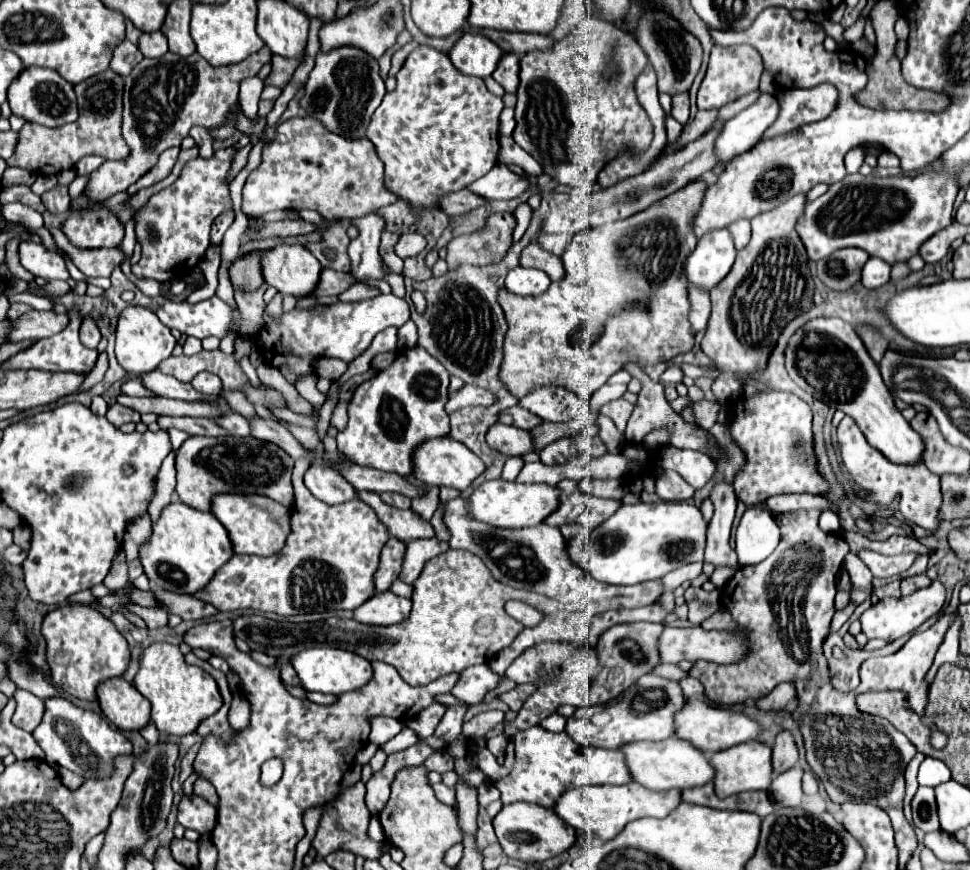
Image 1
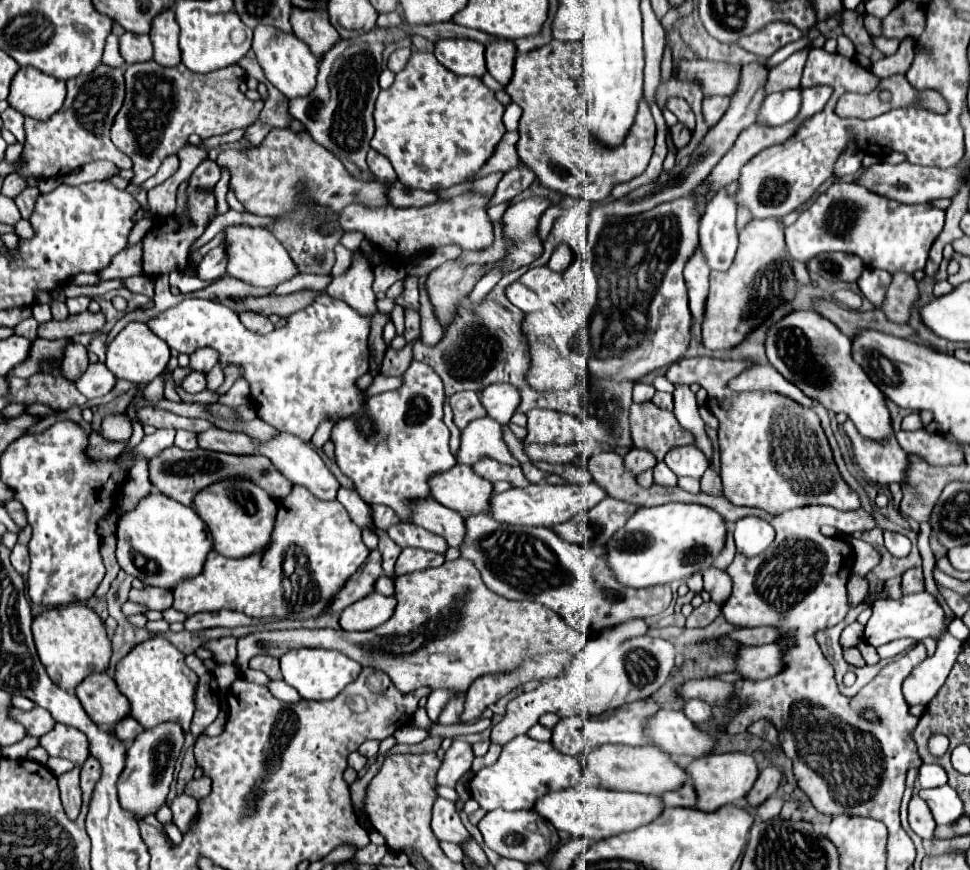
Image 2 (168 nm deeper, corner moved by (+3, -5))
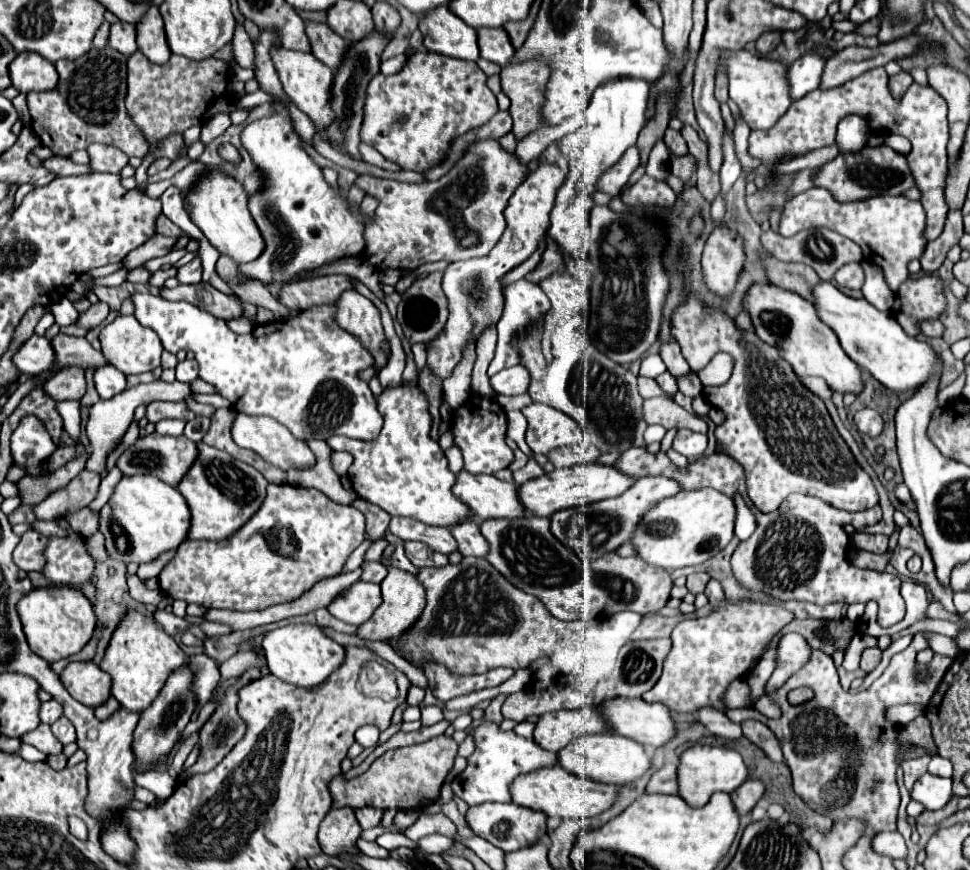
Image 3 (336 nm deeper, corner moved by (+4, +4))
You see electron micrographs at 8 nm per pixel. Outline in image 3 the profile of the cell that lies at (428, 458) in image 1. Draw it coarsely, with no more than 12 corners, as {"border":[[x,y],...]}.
{"border":[[457,474],[453,492],[479,520],[521,518],[515,482]]}

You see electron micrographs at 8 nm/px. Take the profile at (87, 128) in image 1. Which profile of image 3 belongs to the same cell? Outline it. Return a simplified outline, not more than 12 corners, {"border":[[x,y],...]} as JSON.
{"border":[[105,46],[57,62],[29,92],[33,132],[55,156],[95,142],[149,152],[131,122],[127,56]]}

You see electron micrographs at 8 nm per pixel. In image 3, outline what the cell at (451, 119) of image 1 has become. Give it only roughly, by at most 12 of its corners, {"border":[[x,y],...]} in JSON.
{"border":[[417,52],[367,84],[361,142],[405,170],[499,108],[475,62]]}

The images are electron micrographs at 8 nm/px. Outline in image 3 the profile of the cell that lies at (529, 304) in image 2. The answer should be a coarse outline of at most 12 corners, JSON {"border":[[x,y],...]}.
{"border":[[529,280],[505,288],[489,376],[521,362],[517,338],[551,302]]}

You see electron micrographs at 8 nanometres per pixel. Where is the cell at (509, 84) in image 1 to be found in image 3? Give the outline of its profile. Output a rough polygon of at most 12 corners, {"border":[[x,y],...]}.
{"border":[[479,28],[481,58],[507,66],[515,54],[503,28]]}

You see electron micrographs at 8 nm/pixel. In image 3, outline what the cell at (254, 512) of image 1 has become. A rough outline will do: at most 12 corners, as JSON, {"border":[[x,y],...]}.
{"border":[[199,444],[177,490],[189,540],[223,540],[265,500],[267,480]]}

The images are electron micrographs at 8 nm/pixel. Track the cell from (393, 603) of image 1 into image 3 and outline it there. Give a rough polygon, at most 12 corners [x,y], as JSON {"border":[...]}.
{"border":[[357,580],[327,610],[359,626],[381,602],[379,584]]}

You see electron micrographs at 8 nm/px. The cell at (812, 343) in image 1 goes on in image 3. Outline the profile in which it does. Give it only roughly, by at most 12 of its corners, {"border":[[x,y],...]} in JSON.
{"border":[[773,284],[743,298],[757,336],[801,378],[859,394],[863,372],[815,306]]}

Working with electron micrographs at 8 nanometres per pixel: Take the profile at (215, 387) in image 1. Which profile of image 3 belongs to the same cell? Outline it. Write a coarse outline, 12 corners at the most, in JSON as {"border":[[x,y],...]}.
{"border":[[197,362],[177,364],[177,380],[191,382],[197,378]]}

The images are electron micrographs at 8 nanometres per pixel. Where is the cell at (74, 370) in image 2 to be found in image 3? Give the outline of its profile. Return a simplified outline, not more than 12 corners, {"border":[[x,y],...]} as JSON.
{"border":[[61,368],[45,392],[57,402],[81,400],[87,382],[81,368]]}

